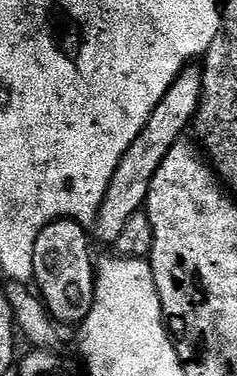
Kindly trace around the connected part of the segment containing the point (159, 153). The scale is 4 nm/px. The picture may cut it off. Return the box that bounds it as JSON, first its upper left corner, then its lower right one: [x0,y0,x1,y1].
[94,67,203,246]

